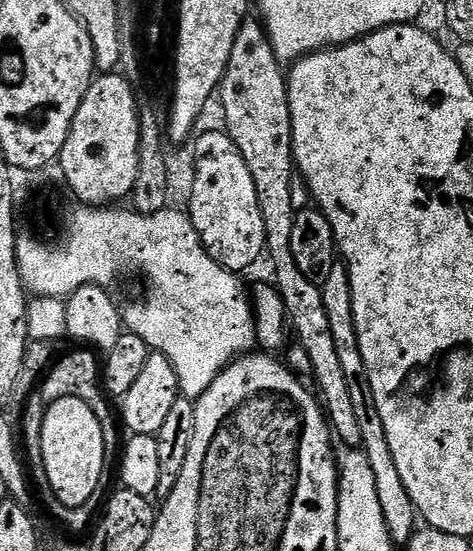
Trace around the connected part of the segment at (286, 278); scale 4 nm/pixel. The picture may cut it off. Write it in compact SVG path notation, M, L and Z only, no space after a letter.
M251 17L244 22L242 29L237 35L237 41L233 47L227 72L223 75L222 84L217 92L218 98L223 98L223 115L227 118L225 130L231 136L231 140L241 149L245 157L245 165L249 165L249 173L253 173L253 183L257 185L259 204L261 205L263 220L267 229L267 251L269 259L275 262L275 276L273 282L278 287L281 297L285 301L285 309L289 316L290 326L299 334L299 343L311 362L311 371L319 382L318 390L327 394L326 406L329 408L330 418L336 432L343 434L347 445L355 445L362 437L358 427L358 419L354 415L357 400L351 396L351 383L347 380L347 367L343 364L343 355L339 352L339 339L335 336L335 327L331 324L331 315L327 312L327 303L323 300L324 288L315 283L297 265L297 257L293 249L293 233L295 232L295 175L297 179L297 164L295 161L295 146L293 145L293 125L291 124L291 110L289 109L289 97L287 96L288 76L283 73L284 64L275 55L275 49L271 44L271 38L267 35L267 28L258 18Z

